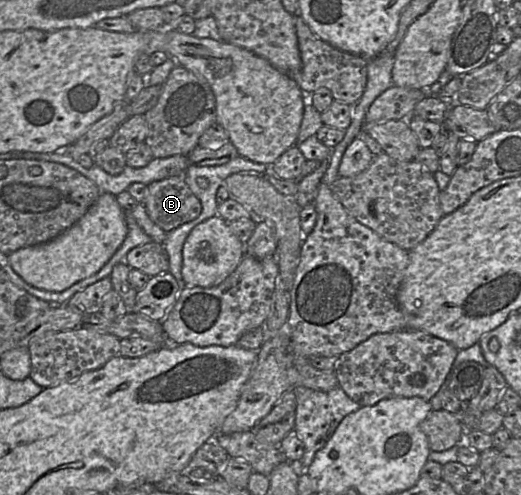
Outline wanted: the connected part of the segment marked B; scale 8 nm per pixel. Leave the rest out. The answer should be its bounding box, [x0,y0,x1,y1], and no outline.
[142,176,201,233]

